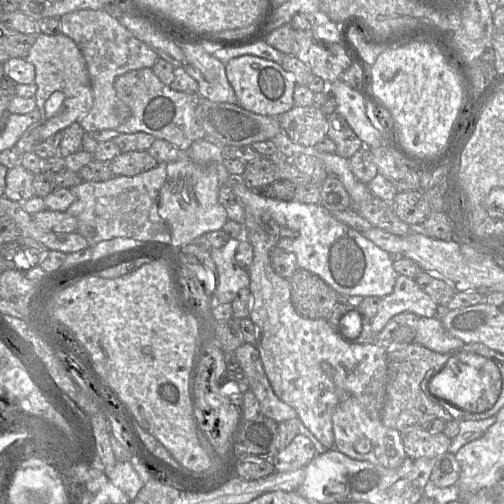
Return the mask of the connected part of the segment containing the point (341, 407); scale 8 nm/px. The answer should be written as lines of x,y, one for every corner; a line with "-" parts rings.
351,396
345,397
335,408
332,426
334,448
352,459
396,469
407,457
400,432
386,427
380,418
371,418
359,402

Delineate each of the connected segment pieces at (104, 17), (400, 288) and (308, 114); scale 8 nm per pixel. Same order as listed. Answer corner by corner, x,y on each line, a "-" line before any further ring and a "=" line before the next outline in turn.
83,9
64,14
59,18
61,33
71,38
81,51
91,80
94,103
79,124
85,133
97,130
116,130
131,116
130,108
116,94
114,82
128,71
151,68
159,56
137,39
106,9
=
398,275
393,291
381,299
378,311
371,319
373,333
377,335
392,317
403,312
413,313
419,318
431,318
440,315
441,308
420,288
415,279
=
295,105
279,116
278,121
291,141
303,146
314,147
327,133
327,116
313,105

